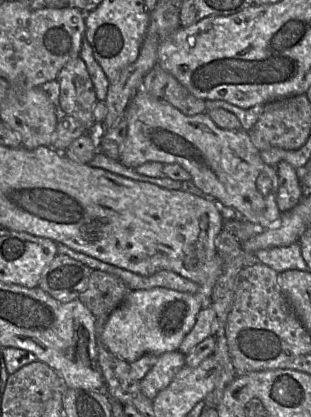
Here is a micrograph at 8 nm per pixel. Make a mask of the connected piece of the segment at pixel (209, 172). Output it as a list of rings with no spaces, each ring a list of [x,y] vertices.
[[[142,88],[131,99],[125,116],[127,136],[118,160],[124,166],[134,169],[152,161],[179,164],[189,172],[199,189],[239,217],[264,229],[280,220],[282,213],[277,205],[279,177],[276,167],[262,160],[261,151],[253,144],[248,131],[222,129],[206,112],[184,115]]]

